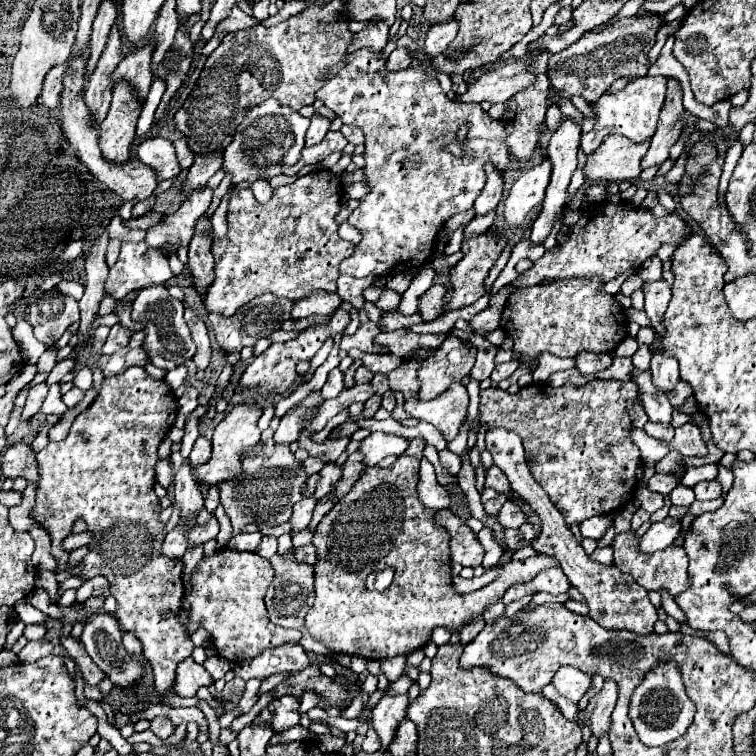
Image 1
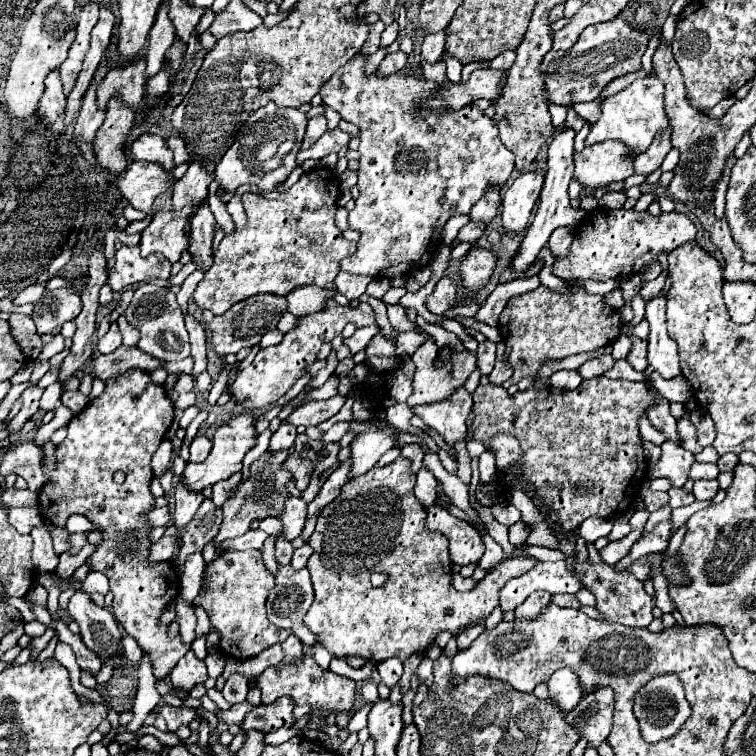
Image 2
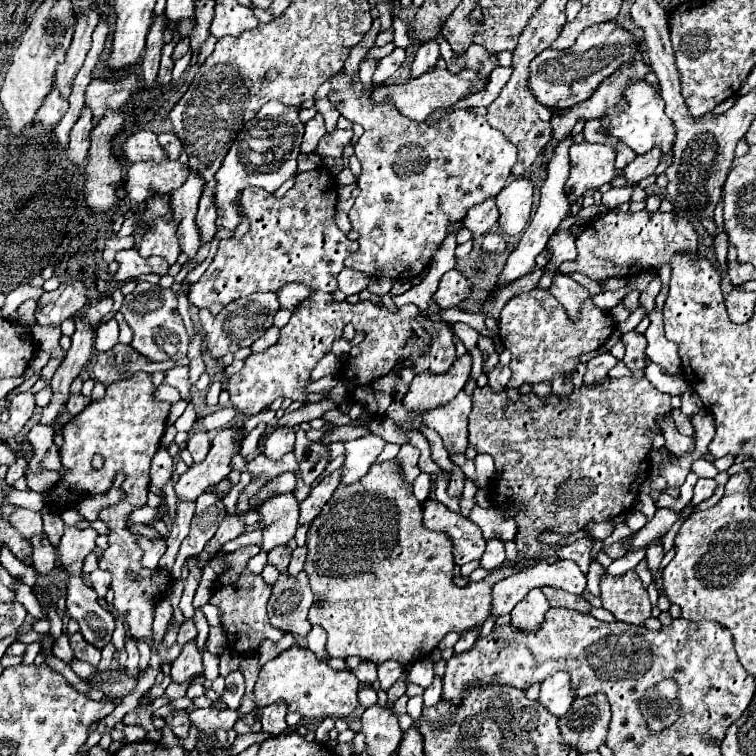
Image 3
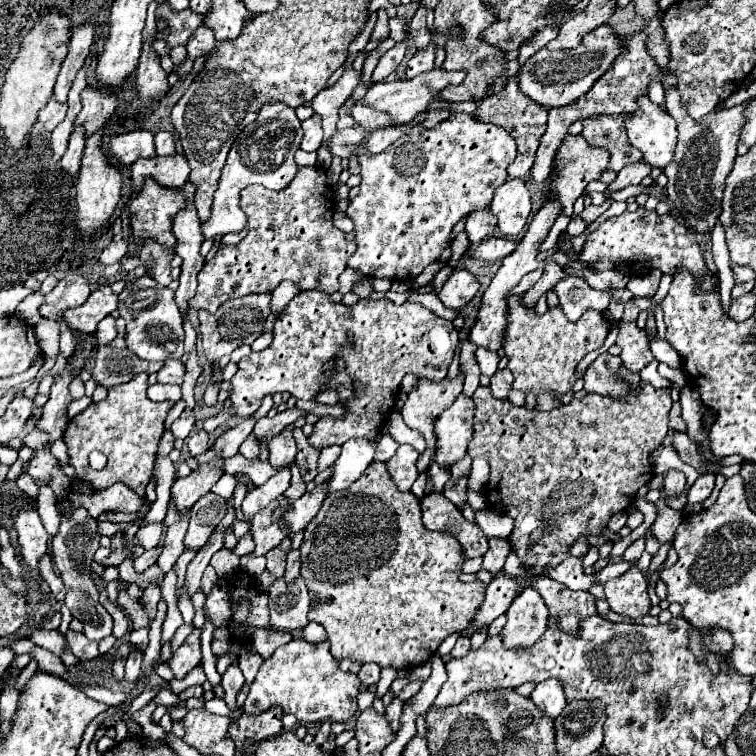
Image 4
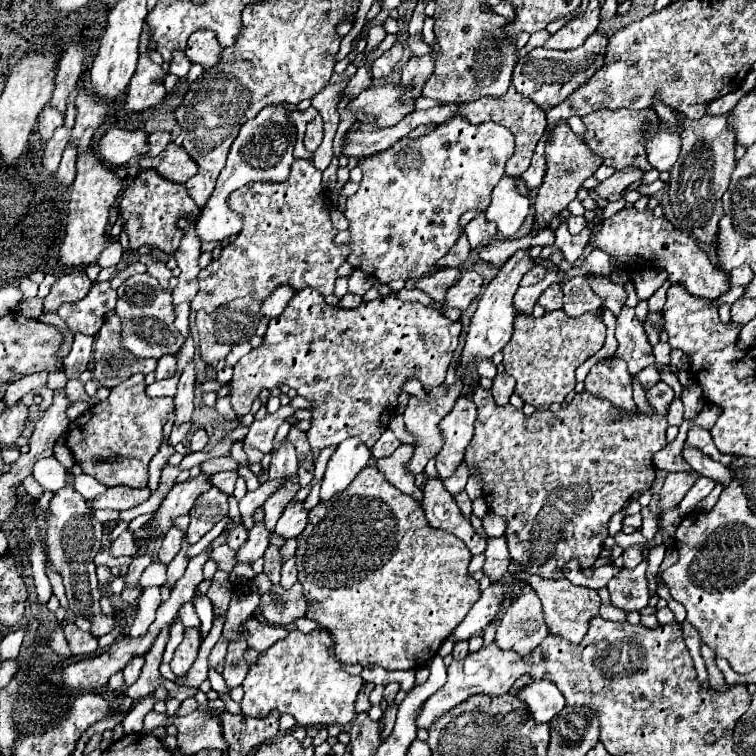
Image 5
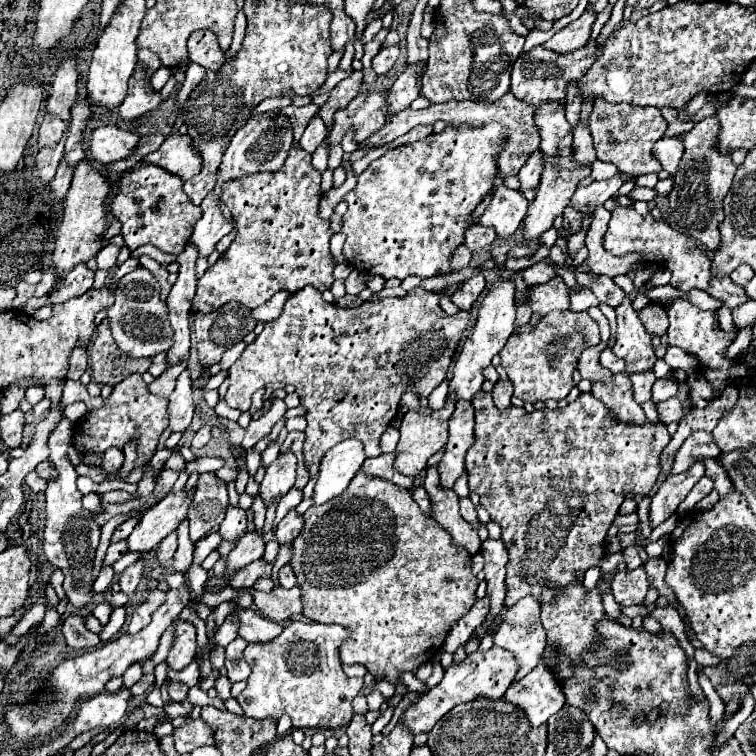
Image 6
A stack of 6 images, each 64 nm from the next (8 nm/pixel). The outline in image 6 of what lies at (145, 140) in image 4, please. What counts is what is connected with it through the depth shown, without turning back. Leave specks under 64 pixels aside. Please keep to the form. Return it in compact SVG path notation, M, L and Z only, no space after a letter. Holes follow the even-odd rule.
M100 126L92 130L88 148L92 160L98 160L100 164L108 164L126 158L134 150L136 142L138 142L138 134L130 130L122 130L116 126Z

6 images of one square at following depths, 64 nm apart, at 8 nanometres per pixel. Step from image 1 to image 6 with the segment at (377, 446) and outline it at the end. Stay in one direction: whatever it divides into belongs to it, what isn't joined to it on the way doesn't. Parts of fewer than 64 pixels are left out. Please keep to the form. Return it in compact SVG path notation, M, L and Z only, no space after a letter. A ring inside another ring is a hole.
M356 438L344 440L330 448L320 462L320 474L312 494L314 506L320 506L340 496L346 490L346 484L360 470L364 460L366 460L364 448Z

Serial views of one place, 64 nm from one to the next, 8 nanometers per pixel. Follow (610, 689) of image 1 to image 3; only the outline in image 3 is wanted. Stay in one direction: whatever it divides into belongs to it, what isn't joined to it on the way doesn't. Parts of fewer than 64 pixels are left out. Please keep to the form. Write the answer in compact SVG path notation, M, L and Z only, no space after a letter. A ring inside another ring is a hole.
M594 694L588 698L576 698L572 708L558 718L558 728L564 744L582 754L598 750L604 744L608 722L610 704L604 694Z

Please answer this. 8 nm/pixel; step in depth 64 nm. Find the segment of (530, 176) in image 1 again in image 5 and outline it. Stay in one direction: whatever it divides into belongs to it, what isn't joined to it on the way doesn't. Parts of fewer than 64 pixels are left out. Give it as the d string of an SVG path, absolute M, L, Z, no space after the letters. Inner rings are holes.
M504 176L492 190L492 202L486 208L488 222L494 222L498 232L504 238L510 238L518 232L522 226L526 214L530 210L530 200L516 192L514 180L510 176Z

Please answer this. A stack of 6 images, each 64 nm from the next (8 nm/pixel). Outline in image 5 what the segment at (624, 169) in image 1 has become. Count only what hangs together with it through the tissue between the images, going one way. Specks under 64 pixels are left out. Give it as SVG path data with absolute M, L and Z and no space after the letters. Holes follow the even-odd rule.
M560 120L560 124L550 128L546 160L548 160L548 164L546 164L548 170L542 180L542 186L538 188L538 196L534 200L534 210L536 210L534 224L538 230L544 230L546 226L550 226L552 218L556 214L560 214L576 198L576 192L582 186L582 182L588 176L592 176L596 172L596 168L602 164L602 158L598 154L594 154L580 138L574 136L574 132L570 130L566 120Z

